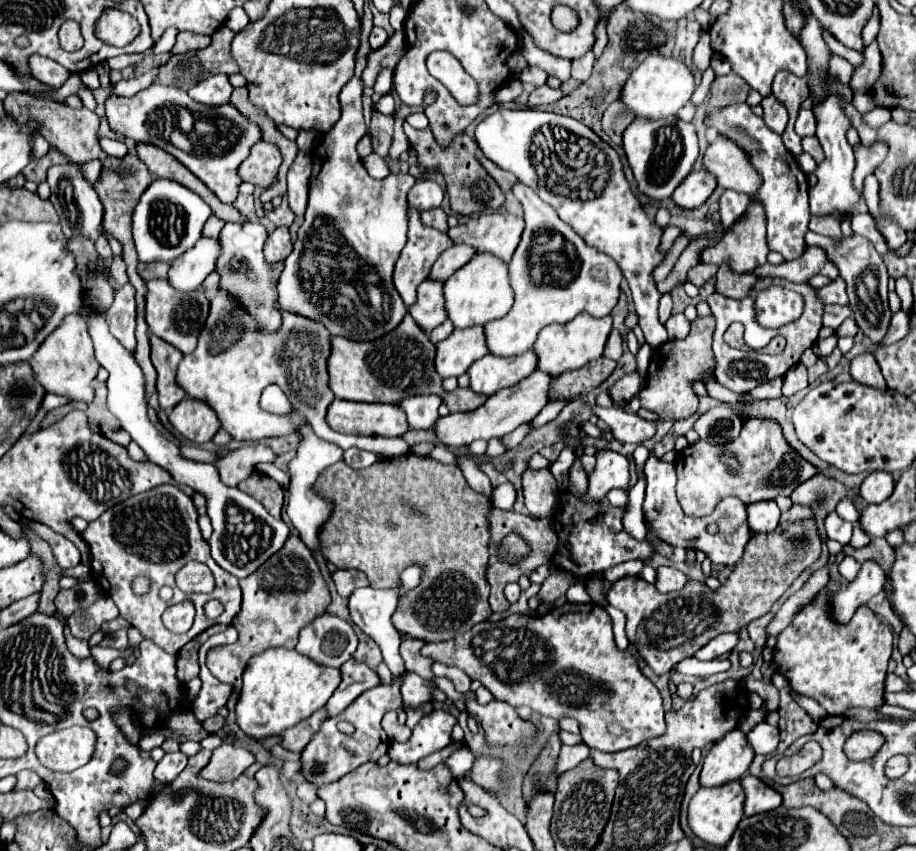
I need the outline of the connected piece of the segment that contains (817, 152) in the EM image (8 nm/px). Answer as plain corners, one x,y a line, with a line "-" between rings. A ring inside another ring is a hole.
804,137
804,139
802,139
802,147
804,147
806,153
810,153
810,155
814,157
816,163
822,161
822,145
818,143
818,139
814,139
814,137

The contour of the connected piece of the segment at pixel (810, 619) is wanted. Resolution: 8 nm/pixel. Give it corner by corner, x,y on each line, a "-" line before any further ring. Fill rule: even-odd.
822,591
820,597
806,605
778,635
778,643
774,647
774,661
778,663
778,671
782,671
794,691
816,699
818,705
828,711
828,715
844,715
850,707
878,709
884,705
884,679
888,661
892,657
892,631
866,605
854,613
848,625
838,627
836,623
830,623
826,597
828,595

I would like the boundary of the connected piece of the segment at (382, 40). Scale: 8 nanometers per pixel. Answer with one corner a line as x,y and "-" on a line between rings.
372,27
369,36
370,47
372,49
378,49
387,42
388,38
389,36
387,32
382,29
382,27

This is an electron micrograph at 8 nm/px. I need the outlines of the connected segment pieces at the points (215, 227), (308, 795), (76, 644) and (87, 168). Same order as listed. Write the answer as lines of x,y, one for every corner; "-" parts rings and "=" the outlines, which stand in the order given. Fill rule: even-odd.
212,215
212,217
206,221
206,227
204,227
202,235
204,235
204,237
218,237
220,231
222,231
222,227
224,227
224,221
218,219
216,215
=
302,780
297,787
298,797
307,804
318,799
317,788
310,782
=
66,631
66,643
70,647
70,651
76,655
76,657
88,657
88,642
80,641
76,637
72,637
68,631
-
72,643
72,645
70,645
=
94,159
94,161
88,161
88,163
84,163
84,165
82,165
82,171
84,171
86,179
90,179
90,183
92,183
92,185
98,181
100,169
102,169
102,163
98,163
98,159

